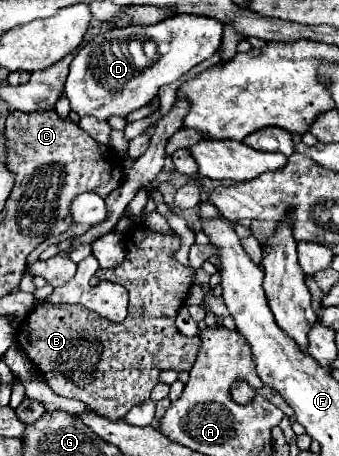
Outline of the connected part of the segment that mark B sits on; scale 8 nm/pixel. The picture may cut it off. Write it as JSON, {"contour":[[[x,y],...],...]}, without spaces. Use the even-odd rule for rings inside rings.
{"contour":[[[134,225],[126,233],[126,247],[128,255],[118,269],[98,269],[96,275],[90,279],[90,285],[98,285],[100,281],[112,281],[122,285],[130,293],[128,303],[128,317],[120,323],[112,323],[98,313],[82,307],[82,305],[52,305],[42,303],[32,309],[28,319],[22,323],[18,331],[18,343],[22,351],[30,357],[36,369],[46,377],[52,391],[62,397],[78,399],[98,415],[108,419],[124,417],[134,405],[146,401],[158,383],[158,377],[166,369],[176,371],[190,371],[194,359],[198,357],[200,337],[186,337],[178,331],[176,318],[188,297],[194,271],[182,263],[178,263],[170,253],[180,249],[180,235],[176,233],[158,233],[146,225]]]}

